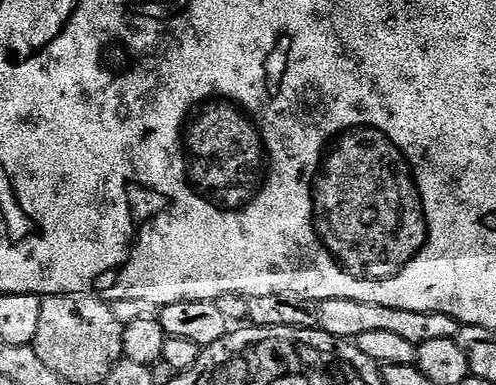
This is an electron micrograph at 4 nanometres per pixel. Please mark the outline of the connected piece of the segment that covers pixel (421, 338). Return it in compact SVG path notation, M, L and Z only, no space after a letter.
M333 298L318 303L320 324L317 329L334 338L356 340L364 336L367 329L376 332L396 332L396 336L404 336L414 346L423 346L428 340L457 339L460 324L452 316L444 316L440 312L408 312L400 308L384 308L384 304L364 304L360 300L344 300Z

